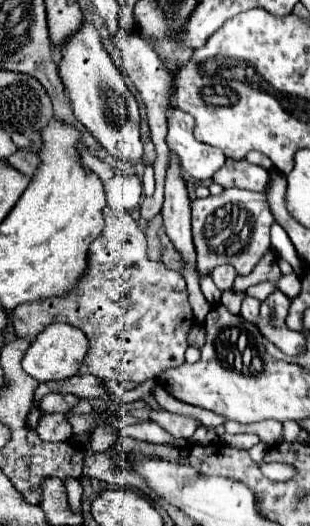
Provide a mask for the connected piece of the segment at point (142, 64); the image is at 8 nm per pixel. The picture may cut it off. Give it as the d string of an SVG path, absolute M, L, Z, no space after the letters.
M121 27L115 35L117 47L123 53L123 65L125 65L125 73L131 77L131 81L137 87L137 93L141 97L141 101L147 107L147 115L149 115L149 127L151 127L151 139L155 143L155 153L157 153L157 161L155 161L155 195L147 197L141 201L141 217L153 219L155 215L159 215L161 205L163 205L163 183L165 183L165 169L169 165L169 147L167 147L167 111L169 111L169 93L171 93L171 75L167 73L165 65L159 61L157 53L139 37L137 31L133 31L131 27Z

